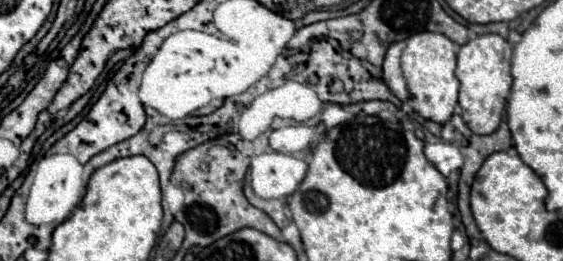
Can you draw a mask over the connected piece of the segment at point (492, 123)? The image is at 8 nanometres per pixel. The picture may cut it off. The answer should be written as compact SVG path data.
M496 33L478 35L476 39L470 39L466 45L462 45L462 49L458 51L458 67L456 67L456 77L460 79L458 105L462 107L462 119L476 135L494 133L498 129L498 123L502 121L504 105L512 85L510 55L512 55L512 45Z

